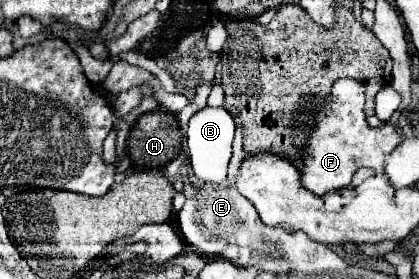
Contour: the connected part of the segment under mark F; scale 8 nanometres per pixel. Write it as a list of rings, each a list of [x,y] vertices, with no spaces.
[[[338,79],[332,85],[332,93],[328,101],[312,103],[314,111],[314,129],[306,141],[302,153],[300,179],[302,187],[312,191],[314,195],[326,195],[336,189],[344,189],[350,185],[352,175],[360,167],[372,167],[374,171],[384,171],[384,159],[398,147],[402,135],[390,123],[380,127],[370,127],[364,115],[364,87],[356,79]]]

